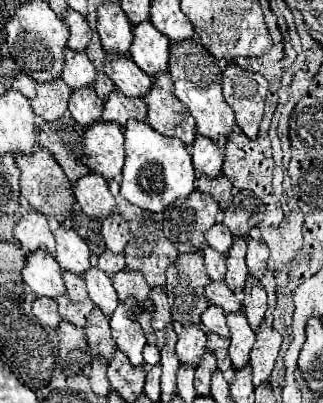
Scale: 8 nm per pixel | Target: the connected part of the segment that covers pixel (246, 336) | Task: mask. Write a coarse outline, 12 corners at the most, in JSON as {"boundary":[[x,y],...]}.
{"boundary":[[243,313],[229,315],[233,367],[249,365],[255,343]]}

